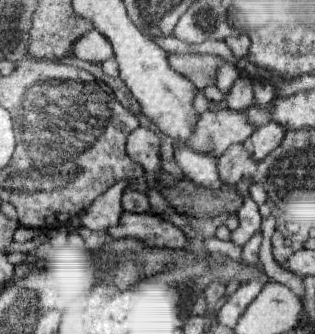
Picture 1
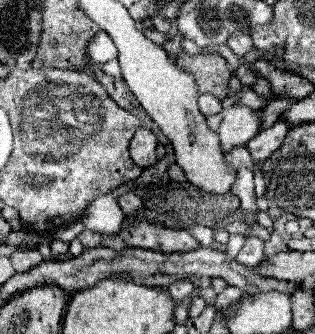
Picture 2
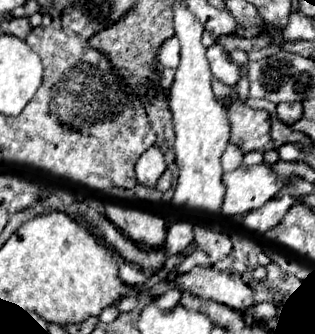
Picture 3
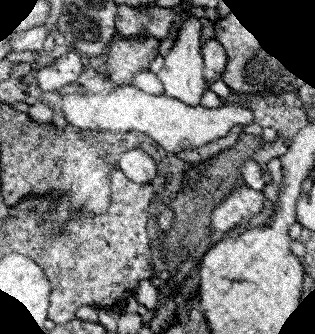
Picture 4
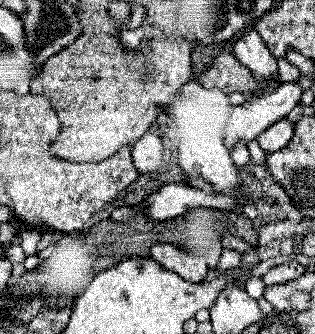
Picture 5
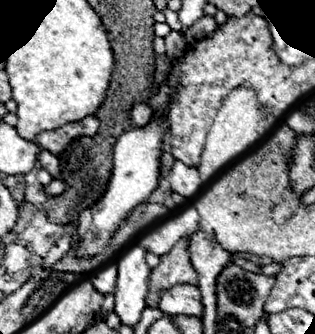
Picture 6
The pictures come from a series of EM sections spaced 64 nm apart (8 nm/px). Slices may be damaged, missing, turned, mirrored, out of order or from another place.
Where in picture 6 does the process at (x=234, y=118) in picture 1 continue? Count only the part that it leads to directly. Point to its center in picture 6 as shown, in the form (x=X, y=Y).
(x=131, y=287)

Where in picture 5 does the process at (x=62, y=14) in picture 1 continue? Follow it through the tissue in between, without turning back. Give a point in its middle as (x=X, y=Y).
(x=100, y=92)

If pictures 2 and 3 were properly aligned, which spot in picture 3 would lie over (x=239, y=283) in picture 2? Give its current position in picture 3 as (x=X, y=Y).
(x=178, y=290)

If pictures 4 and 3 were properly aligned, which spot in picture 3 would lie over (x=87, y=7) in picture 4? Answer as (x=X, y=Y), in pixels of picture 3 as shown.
(x=295, y=74)

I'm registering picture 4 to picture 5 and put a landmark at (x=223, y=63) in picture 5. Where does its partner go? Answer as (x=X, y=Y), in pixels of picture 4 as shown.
(x=123, y=49)

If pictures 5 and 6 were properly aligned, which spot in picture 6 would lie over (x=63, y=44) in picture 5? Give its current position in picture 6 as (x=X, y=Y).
(x=302, y=151)

